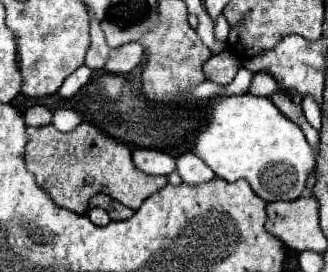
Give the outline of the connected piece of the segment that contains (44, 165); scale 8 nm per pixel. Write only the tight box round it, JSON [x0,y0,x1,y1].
[26,122,168,214]

